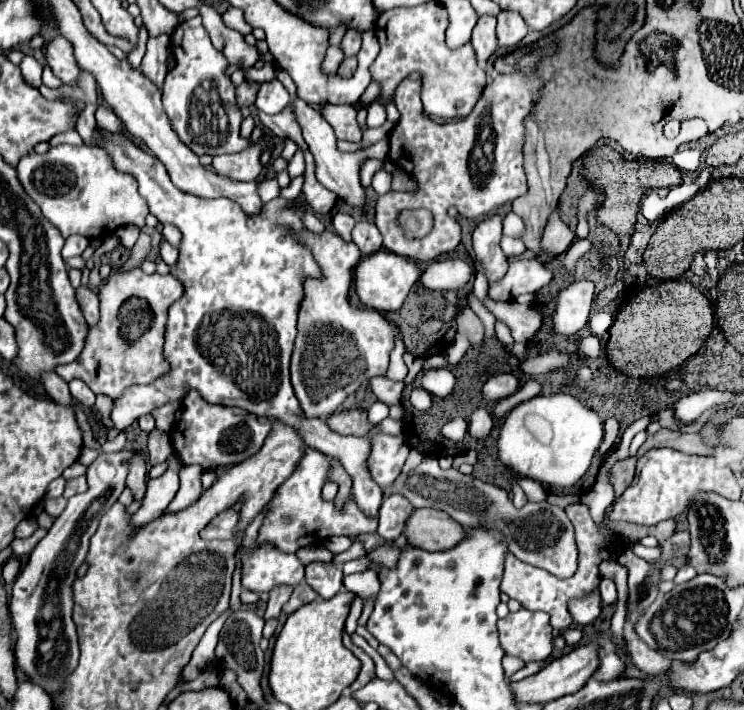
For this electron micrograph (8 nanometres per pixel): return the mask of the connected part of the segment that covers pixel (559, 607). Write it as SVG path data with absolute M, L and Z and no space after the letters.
M579 502L569 505L566 507L566 513L568 513L568 518L575 528L576 544L578 551L580 551L580 563L578 563L576 573L570 579L558 579L558 577L550 575L548 571L544 571L540 567L534 567L534 565L528 565L528 563L522 563L512 553L508 553L504 579L502 579L502 585L500 585L500 589L510 599L520 601L524 609L548 613L550 615L550 625L554 629L558 629L558 631L564 631L564 629L568 629L572 625L572 617L568 613L568 601L574 599L574 597L588 595L590 591L594 591L600 585L600 571L598 571L600 557L598 557L598 551L618 547L616 539L614 539L614 533L610 529L608 529L608 537L600 535L597 525L594 521L591 521L588 506L584 503Z

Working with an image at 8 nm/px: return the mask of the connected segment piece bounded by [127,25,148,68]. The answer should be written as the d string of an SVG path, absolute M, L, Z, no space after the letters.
M142 25L139 29L138 35L138 45L137 47L127 55L127 59L132 67L139 68L141 65L141 61L146 51L146 43L148 40L148 35L146 28Z

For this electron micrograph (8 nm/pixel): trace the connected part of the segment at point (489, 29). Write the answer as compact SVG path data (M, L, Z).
M484 15L480 17L474 33L472 33L472 47L476 51L476 59L480 65L486 65L490 55L498 49L496 43L496 17Z

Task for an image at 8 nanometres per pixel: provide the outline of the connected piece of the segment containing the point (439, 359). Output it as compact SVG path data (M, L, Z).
M437 354L430 357L425 358L423 364L423 371L428 371L430 369L438 369L442 367L446 367L448 365L447 355Z

